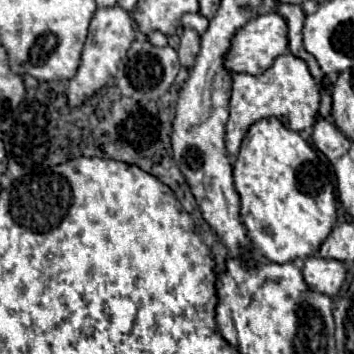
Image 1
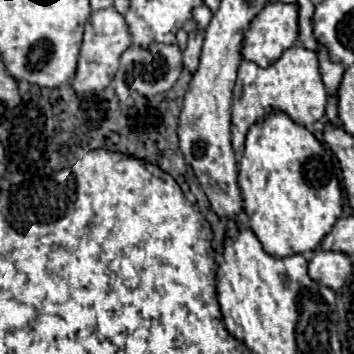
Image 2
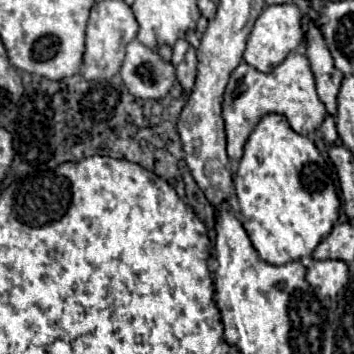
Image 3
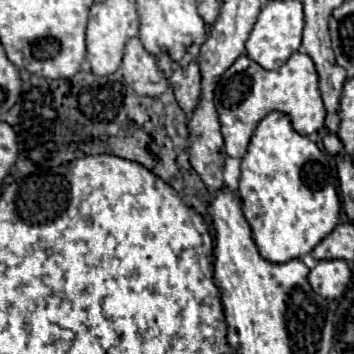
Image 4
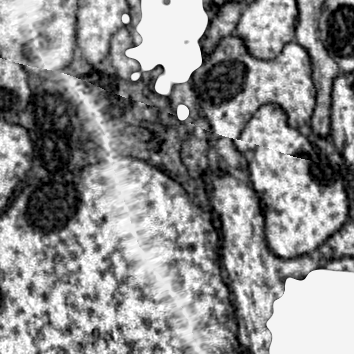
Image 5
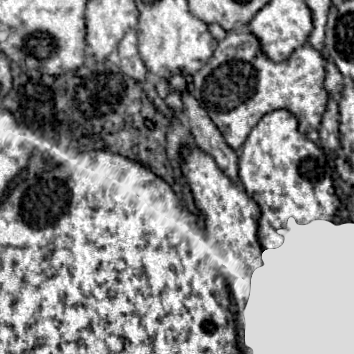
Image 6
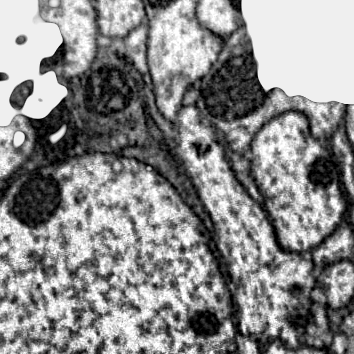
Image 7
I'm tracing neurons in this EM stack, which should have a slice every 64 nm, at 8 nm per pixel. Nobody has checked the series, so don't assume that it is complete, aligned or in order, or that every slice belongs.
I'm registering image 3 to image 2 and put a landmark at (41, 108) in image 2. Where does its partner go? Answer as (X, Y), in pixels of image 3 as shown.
(45, 101)

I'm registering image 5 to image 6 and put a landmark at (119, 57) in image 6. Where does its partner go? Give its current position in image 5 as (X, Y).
(113, 53)

